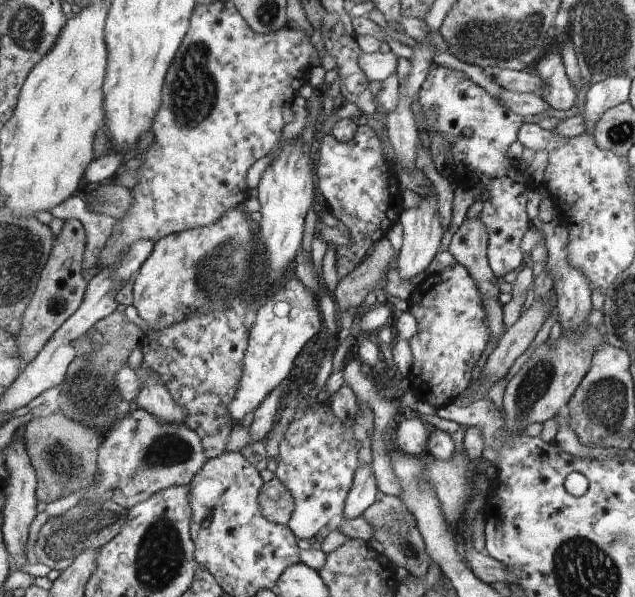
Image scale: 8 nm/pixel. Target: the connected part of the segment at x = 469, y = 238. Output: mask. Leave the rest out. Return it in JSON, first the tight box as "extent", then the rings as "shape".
{"extent":[449,215,508,342],"shape":[[[480,215],[468,218],[462,223],[458,230],[454,233],[451,243],[449,244],[450,255],[456,262],[465,265],[472,273],[477,281],[477,287],[481,289],[483,301],[485,301],[485,311],[487,311],[487,319],[489,319],[489,327],[491,327],[491,340],[499,342],[508,330],[504,320],[505,305],[499,301],[499,278],[495,275],[488,258],[489,233],[487,227],[483,225]]]}

